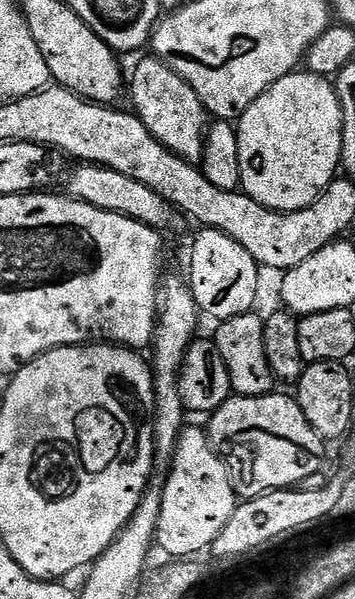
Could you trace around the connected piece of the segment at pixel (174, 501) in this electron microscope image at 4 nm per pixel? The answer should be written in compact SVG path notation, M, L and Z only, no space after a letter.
M186 425L181 429L181 436L177 442L177 448L173 454L173 464L169 467L167 474L163 479L163 486L161 489L161 508L159 509L159 521L157 522L157 537L155 542L167 549L168 553L171 553L175 557L197 557L202 553L208 552L213 546L215 537L219 537L219 533L223 533L223 525L227 525L227 521L231 521L231 513L235 513L237 504L239 502L238 492L233 491L233 479L229 476L230 464L226 462L224 458L219 454L213 442L209 439L209 432L204 426L192 427L192 425Z

